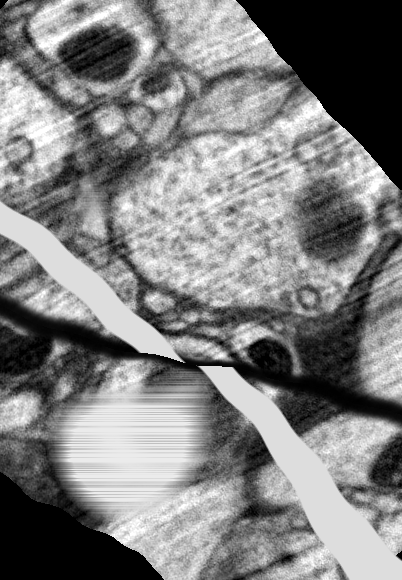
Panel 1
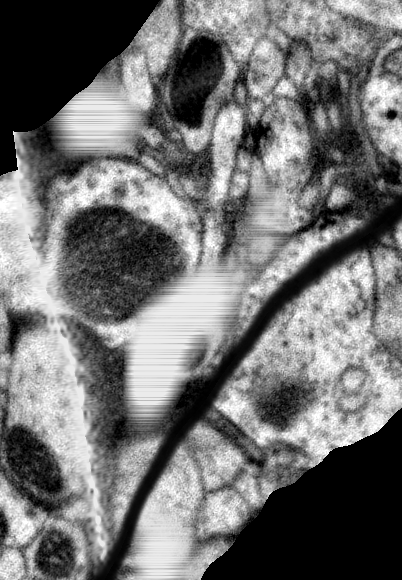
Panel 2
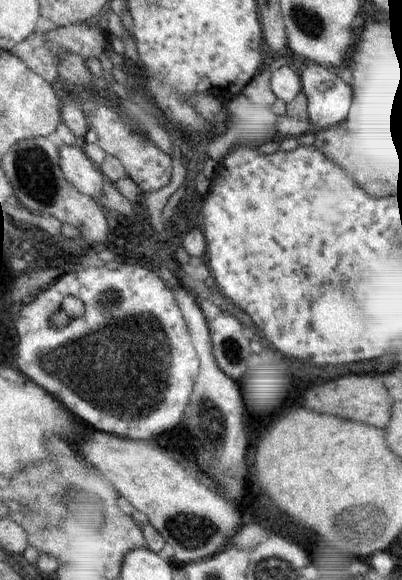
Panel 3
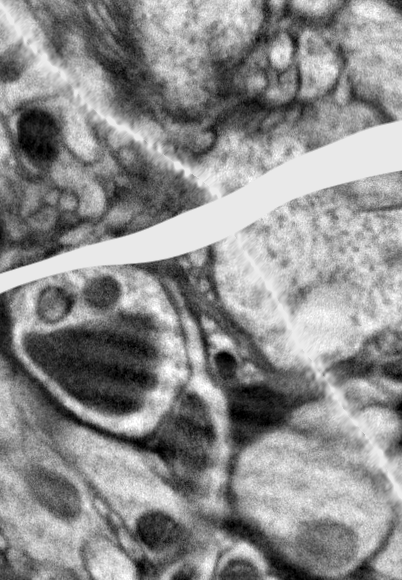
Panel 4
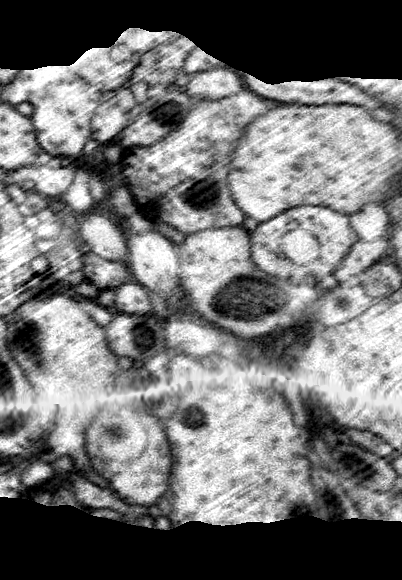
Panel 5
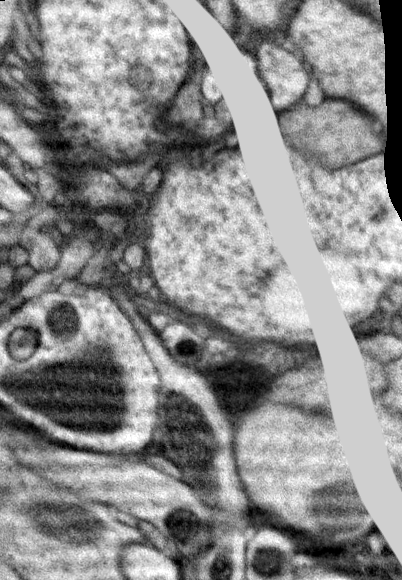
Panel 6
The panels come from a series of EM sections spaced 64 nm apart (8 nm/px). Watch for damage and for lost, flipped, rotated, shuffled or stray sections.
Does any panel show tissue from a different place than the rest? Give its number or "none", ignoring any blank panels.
5

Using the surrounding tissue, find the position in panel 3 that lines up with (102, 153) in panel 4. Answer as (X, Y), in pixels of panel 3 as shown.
(100, 183)

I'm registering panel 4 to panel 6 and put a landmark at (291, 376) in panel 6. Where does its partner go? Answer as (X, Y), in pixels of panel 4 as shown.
(307, 408)

